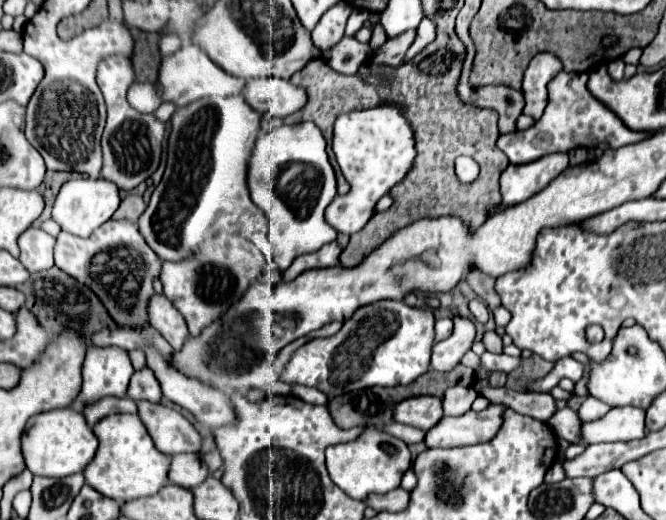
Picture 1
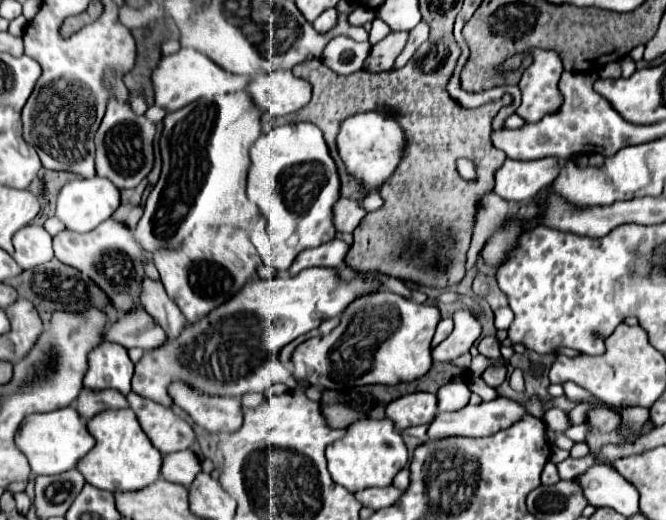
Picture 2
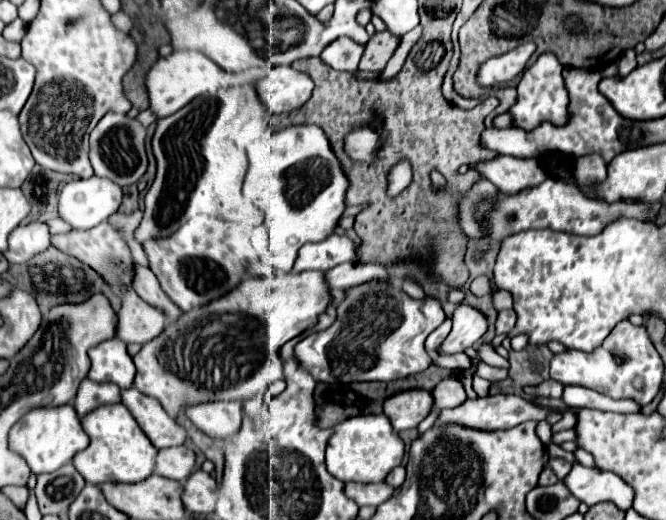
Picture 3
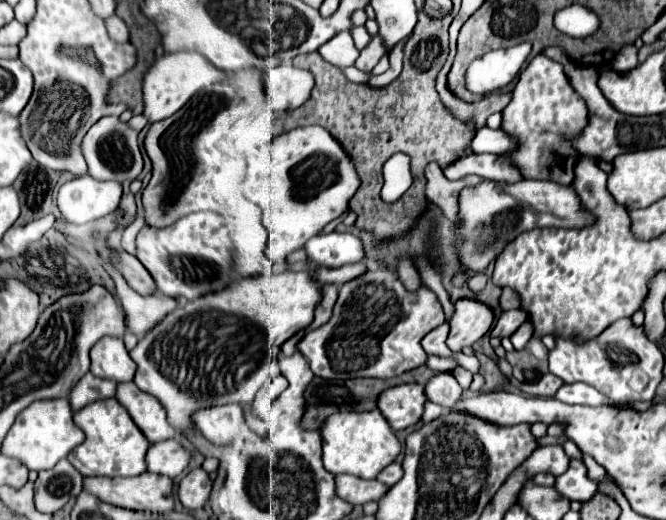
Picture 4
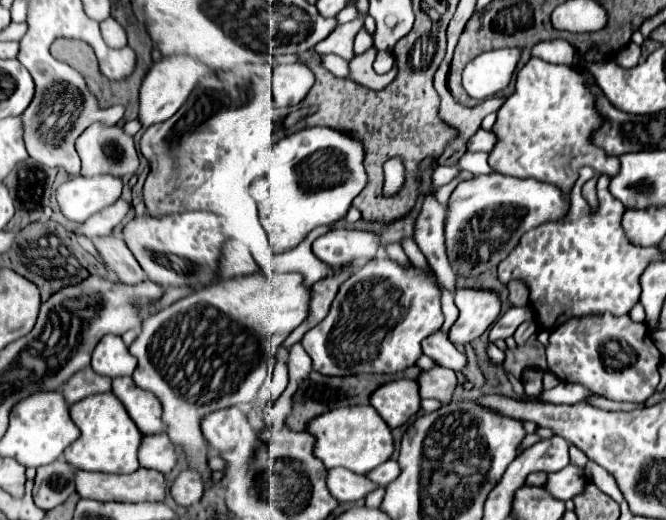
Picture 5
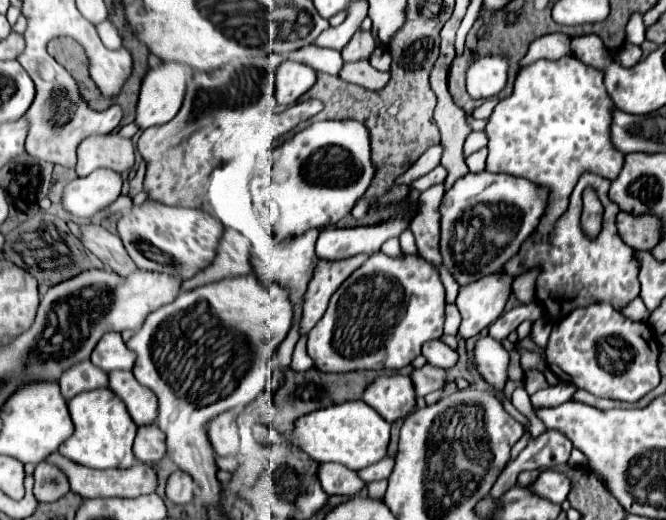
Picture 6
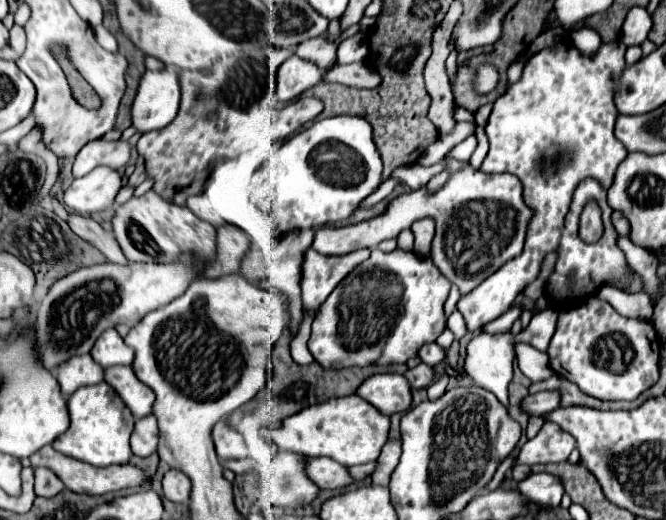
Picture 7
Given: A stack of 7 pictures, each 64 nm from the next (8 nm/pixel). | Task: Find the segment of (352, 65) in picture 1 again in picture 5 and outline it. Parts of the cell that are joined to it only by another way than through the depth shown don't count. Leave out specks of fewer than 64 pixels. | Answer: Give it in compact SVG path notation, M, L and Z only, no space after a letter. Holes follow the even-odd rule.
M360 14L360 18L354 22L340 24L338 30L334 30L314 50L318 54L336 54L336 56L344 58L346 62L350 62L354 58L354 36L362 28L362 24L364 24L364 14Z

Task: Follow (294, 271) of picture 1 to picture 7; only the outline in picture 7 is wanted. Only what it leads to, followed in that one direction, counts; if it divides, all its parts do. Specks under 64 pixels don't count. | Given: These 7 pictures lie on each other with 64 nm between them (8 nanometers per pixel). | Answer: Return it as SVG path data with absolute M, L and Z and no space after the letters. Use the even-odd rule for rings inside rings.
M466 166L434 196L422 188L398 196L378 218L344 228L318 228L312 248L326 256L350 254L360 248L374 250L382 240L396 238L402 230L410 228L414 220L432 216L436 220L436 236L432 242L431 259L440 272L460 288L460 294L468 294L486 280L486 276L522 254L526 230L534 216L534 210L524 202L522 192L522 182L510 174L484 174Z

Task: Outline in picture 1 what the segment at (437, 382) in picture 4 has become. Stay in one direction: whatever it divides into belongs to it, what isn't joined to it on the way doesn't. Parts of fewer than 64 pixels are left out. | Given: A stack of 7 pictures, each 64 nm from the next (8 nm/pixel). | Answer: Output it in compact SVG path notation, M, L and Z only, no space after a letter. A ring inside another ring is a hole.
M452 386L446 390L442 404L444 404L444 416L464 416L470 408L472 402L476 400L478 392L474 388L464 388L464 386Z

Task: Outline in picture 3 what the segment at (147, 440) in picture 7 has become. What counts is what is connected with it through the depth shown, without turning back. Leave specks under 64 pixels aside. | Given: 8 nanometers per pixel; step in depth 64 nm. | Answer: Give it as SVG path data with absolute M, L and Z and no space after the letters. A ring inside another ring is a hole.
M186 446L158 450L158 458L156 458L156 474L158 476L184 482L194 472L194 466L196 466L194 452Z

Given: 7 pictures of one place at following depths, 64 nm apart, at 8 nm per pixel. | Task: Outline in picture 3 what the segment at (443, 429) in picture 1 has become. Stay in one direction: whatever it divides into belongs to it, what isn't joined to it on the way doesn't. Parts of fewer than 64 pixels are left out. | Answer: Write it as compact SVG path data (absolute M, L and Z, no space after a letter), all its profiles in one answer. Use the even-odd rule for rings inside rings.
M496 394L496 396L488 396L488 398L476 398L476 400L466 400L462 406L454 408L454 410L440 410L436 424L456 424L462 428L470 428L470 430L484 430L484 432L494 432L494 430L504 430L504 428L512 428L518 426L526 420L544 420L546 414L550 410L536 406L532 402L526 402L520 396L508 396L508 394Z

